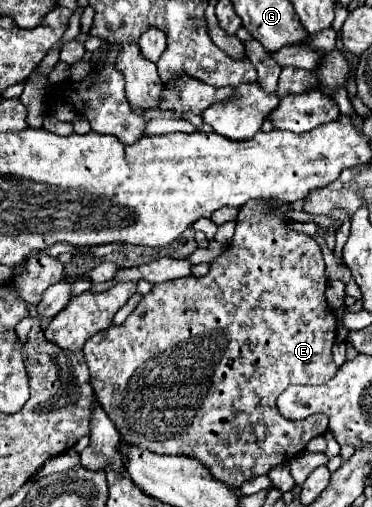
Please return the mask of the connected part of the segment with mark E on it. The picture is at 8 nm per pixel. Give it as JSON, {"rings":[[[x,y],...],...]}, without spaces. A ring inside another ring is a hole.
{"rings":[[[249,200],[237,214],[237,230],[235,230],[233,240],[227,244],[227,250],[211,262],[209,272],[205,276],[201,276],[201,278],[187,276],[187,278],[177,278],[171,282],[155,284],[153,292],[143,296],[139,306],[129,314],[129,318],[121,326],[111,326],[85,342],[83,352],[85,352],[89,372],[91,372],[91,386],[97,394],[99,402],[103,404],[105,412],[109,414],[109,418],[113,420],[117,430],[121,432],[125,444],[137,446],[141,450],[151,450],[155,454],[183,454],[183,456],[197,458],[199,462],[203,462],[211,470],[211,474],[215,478],[219,478],[231,486],[241,486],[251,476],[267,474],[273,466],[291,460],[295,454],[305,450],[305,446],[311,438],[327,432],[329,422],[327,422],[325,414],[313,414],[305,420],[291,422],[291,420],[285,420],[275,406],[277,396],[289,384],[327,384],[337,372],[337,366],[331,356],[331,348],[333,348],[335,336],[337,336],[337,318],[325,300],[327,276],[325,276],[323,252],[313,236],[301,234],[301,232],[295,232],[289,228],[289,220],[285,218],[285,214],[289,210],[291,208],[287,204],[273,208],[271,202]]]}

